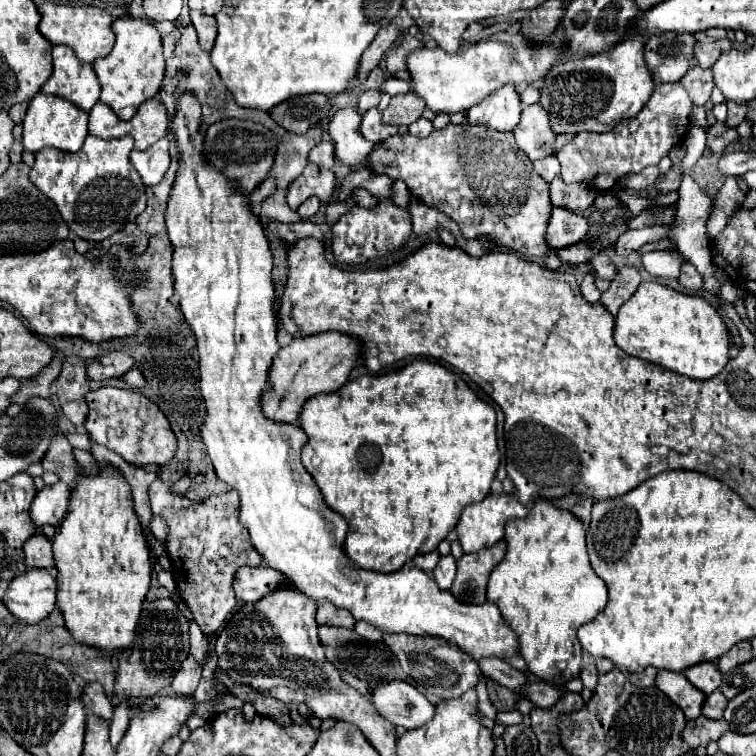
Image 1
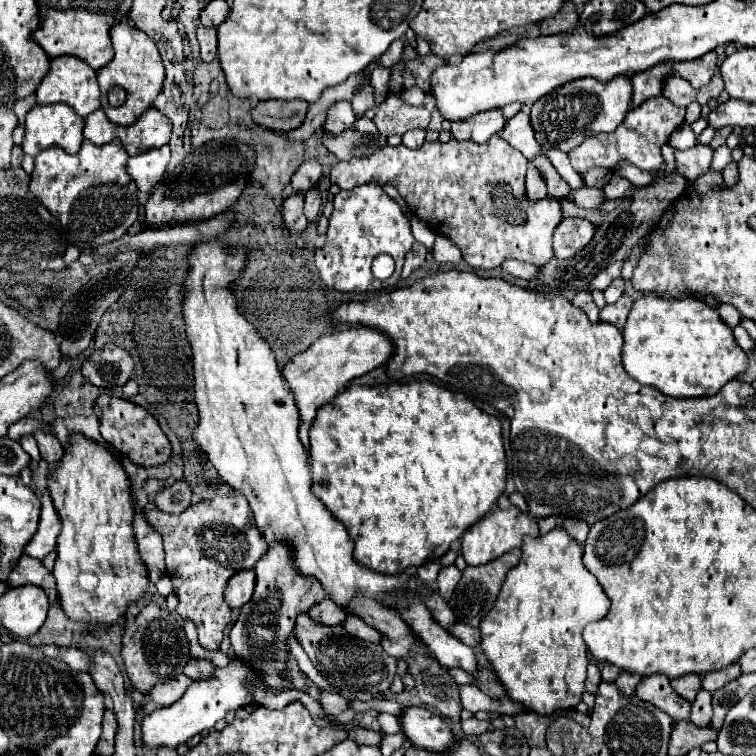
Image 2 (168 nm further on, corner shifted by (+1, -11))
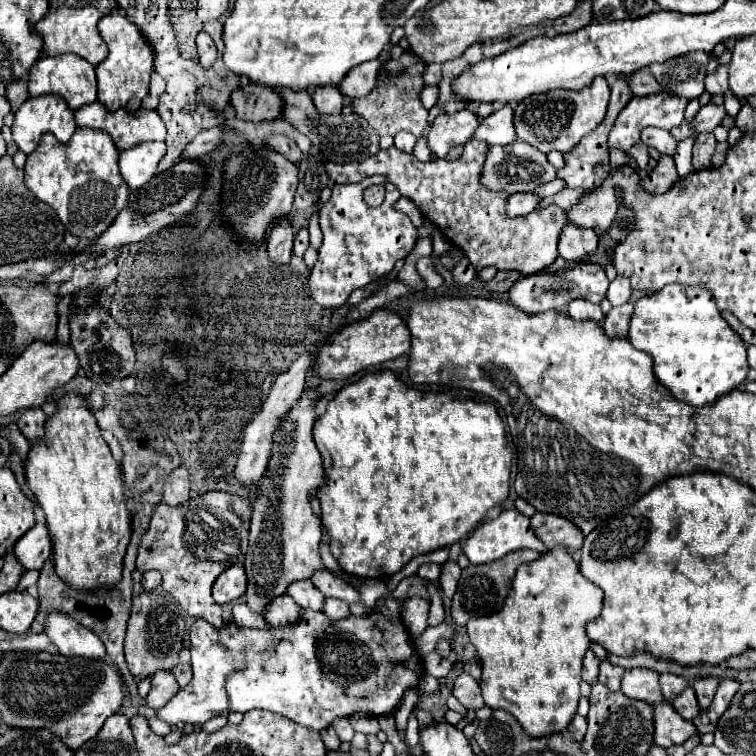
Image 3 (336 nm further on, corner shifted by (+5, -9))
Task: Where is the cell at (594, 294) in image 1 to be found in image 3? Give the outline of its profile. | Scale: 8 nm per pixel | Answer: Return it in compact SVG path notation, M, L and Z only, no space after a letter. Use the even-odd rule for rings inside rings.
M573 300L569 304L569 316L573 320L593 320L597 324L603 324L603 318L605 318L599 304L591 304L585 300Z

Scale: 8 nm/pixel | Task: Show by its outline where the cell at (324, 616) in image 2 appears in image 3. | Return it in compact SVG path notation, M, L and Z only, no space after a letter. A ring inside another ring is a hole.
M311 580L293 582L293 586L287 588L287 594L291 594L291 598L293 598L301 608L323 610L323 600L325 600L325 596L313 586Z

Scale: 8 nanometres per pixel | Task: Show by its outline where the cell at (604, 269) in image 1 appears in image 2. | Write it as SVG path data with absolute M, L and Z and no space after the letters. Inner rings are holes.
M617 278L617 280L613 280L607 288L605 288L605 300L607 300L607 304L613 304L613 302L617 302L619 298L621 298L621 294L623 294L623 280L621 278Z

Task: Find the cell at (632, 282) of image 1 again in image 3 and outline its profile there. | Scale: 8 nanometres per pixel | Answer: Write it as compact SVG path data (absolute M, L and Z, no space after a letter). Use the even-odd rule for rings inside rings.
M627 302L623 306L617 306L617 308L611 308L611 312L607 314L605 324L603 324L607 336L609 338L627 338L631 314L633 314L633 304L631 302Z

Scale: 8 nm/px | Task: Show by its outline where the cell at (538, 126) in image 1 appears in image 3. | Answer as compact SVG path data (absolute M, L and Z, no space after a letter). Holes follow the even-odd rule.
M505 104L501 110L495 110L487 118L483 118L473 136L487 144L515 142L517 136L515 136L515 126L513 126L513 108Z

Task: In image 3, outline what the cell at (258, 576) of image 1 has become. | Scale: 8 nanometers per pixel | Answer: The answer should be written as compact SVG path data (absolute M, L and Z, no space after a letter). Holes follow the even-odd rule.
M231 566L231 570L219 574L219 578L215 580L213 586L213 598L219 604L237 600L239 596L245 594L245 586L247 586L247 576L243 566Z

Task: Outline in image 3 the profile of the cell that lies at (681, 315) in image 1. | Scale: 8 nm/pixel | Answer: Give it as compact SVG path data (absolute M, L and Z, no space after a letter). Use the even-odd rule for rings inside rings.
M669 284L663 290L643 296L635 304L629 328L629 342L653 356L657 380L681 402L705 406L719 396L739 388L747 374L747 344L723 320L715 298L703 286Z

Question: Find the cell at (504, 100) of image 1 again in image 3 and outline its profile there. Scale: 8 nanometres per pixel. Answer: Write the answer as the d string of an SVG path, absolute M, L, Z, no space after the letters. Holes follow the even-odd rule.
M459 110L453 114L439 114L427 134L427 148L439 158L447 158L447 152L455 144L465 144L475 128L479 126L479 116L469 110Z

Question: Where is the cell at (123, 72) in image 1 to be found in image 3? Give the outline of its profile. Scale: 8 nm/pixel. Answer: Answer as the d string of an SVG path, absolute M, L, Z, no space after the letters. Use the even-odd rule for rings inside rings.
M117 12L107 14L103 20L99 20L99 32L101 32L101 38L105 40L107 48L109 48L109 56L101 64L95 66L97 84L99 84L97 98L111 112L119 110L119 108L133 112L141 106L141 100L149 92L149 78L153 72L151 52L143 40L139 28Z

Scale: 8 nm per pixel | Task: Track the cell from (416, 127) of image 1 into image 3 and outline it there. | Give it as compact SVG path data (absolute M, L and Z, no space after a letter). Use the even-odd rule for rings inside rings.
M399 132L399 134L395 134L393 140L395 140L395 144L393 144L395 148L399 148L399 150L407 150L407 152L411 152L413 146L415 146L415 142L417 142L417 138L415 138L413 134L407 134L407 132Z

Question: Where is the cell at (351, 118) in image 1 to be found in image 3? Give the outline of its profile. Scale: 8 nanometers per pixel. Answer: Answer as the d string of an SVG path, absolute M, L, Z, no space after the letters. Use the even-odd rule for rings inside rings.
M319 86L313 92L313 104L319 114L341 114L343 94L339 94L337 86Z

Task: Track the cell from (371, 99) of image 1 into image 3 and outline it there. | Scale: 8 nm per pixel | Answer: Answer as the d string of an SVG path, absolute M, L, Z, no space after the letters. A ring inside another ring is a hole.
M379 60L363 62L363 66L355 66L355 70L351 70L347 78L343 78L343 82L339 84L339 90L349 98L367 96L375 88L379 68L381 68Z

